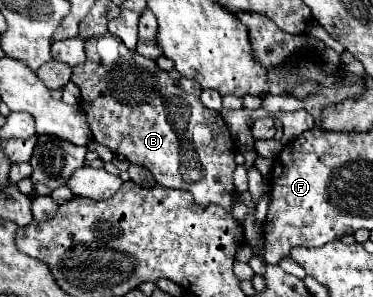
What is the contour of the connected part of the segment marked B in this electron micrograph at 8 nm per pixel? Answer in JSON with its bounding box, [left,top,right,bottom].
[70,33,238,213]

